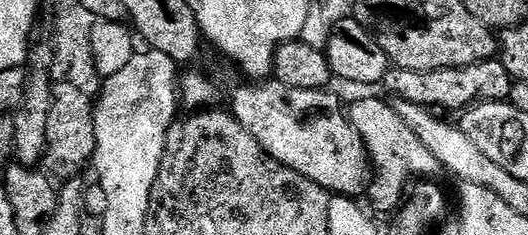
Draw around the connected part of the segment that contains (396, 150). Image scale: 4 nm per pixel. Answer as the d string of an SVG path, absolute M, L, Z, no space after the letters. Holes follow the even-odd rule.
M357 99L348 104L347 114L351 125L359 133L369 154L371 182L367 188L367 200L381 215L392 216L401 206L412 181L429 181L442 174L439 161L424 147L423 141L399 117L396 106L381 99ZM409 183L409 184L408 184ZM406 186L406 187L405 187Z

